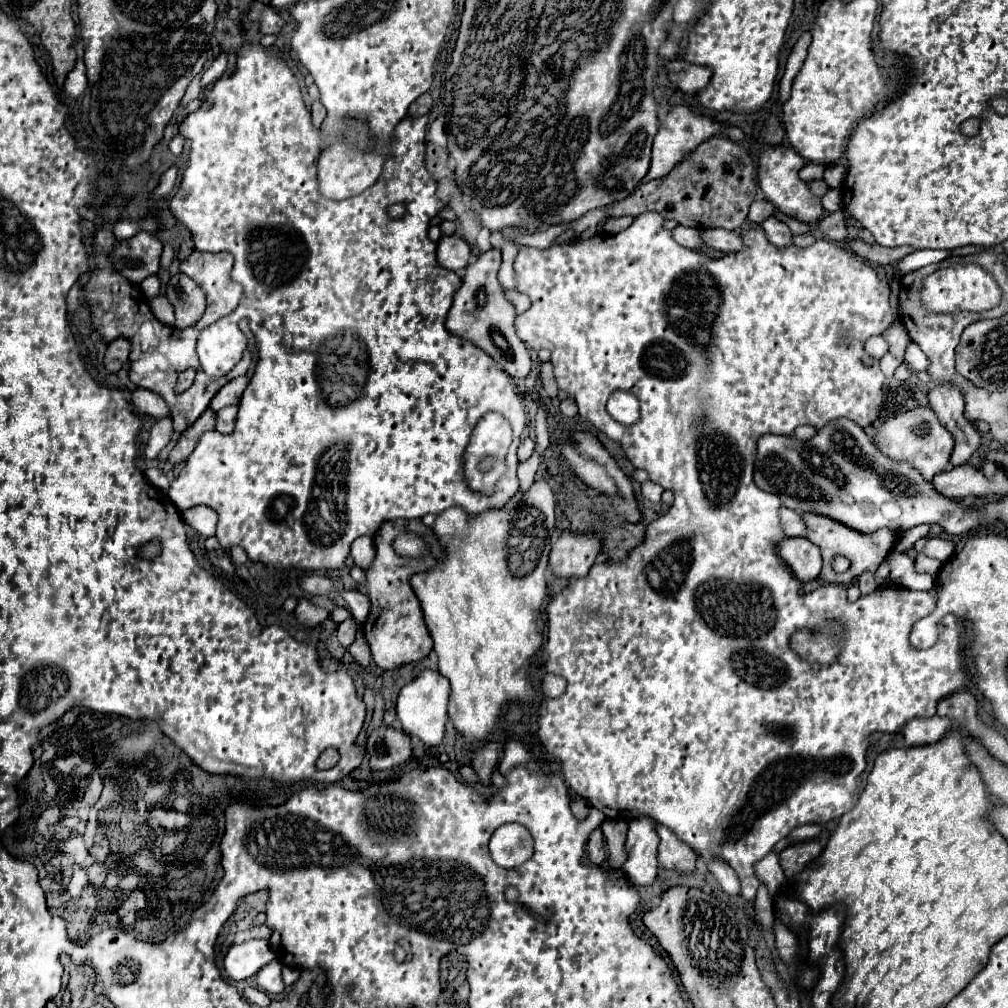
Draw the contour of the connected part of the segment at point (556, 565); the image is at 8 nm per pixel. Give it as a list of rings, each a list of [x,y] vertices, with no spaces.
[[[565,531],[551,549],[549,565],[557,577],[585,577],[601,553],[603,539],[595,533]]]

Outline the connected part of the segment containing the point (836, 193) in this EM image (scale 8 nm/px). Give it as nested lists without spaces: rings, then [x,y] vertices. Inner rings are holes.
[[[829,189],[829,191],[823,195],[821,203],[823,203],[823,209],[829,211],[829,213],[841,211],[841,209],[843,209],[843,203],[841,203],[841,189]]]

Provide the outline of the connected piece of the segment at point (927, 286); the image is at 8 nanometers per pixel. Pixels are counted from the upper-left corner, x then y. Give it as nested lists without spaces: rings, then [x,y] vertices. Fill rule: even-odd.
[[[955,265],[949,269],[939,269],[925,277],[921,287],[921,305],[931,313],[957,313],[957,311],[973,311],[981,313],[997,307],[1001,301],[1001,289],[995,279],[985,273],[977,265]]]

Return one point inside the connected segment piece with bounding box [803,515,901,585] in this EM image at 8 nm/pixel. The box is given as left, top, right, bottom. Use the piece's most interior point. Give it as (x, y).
(866, 552)

